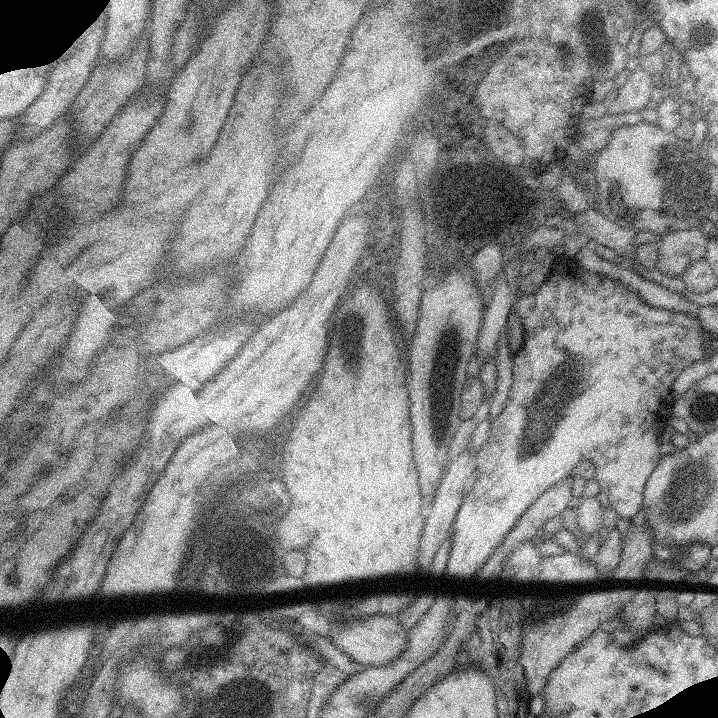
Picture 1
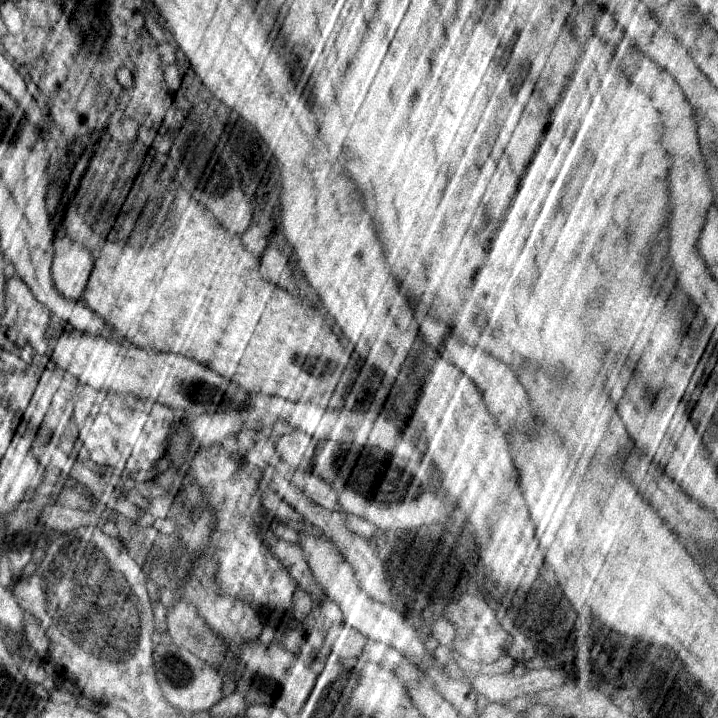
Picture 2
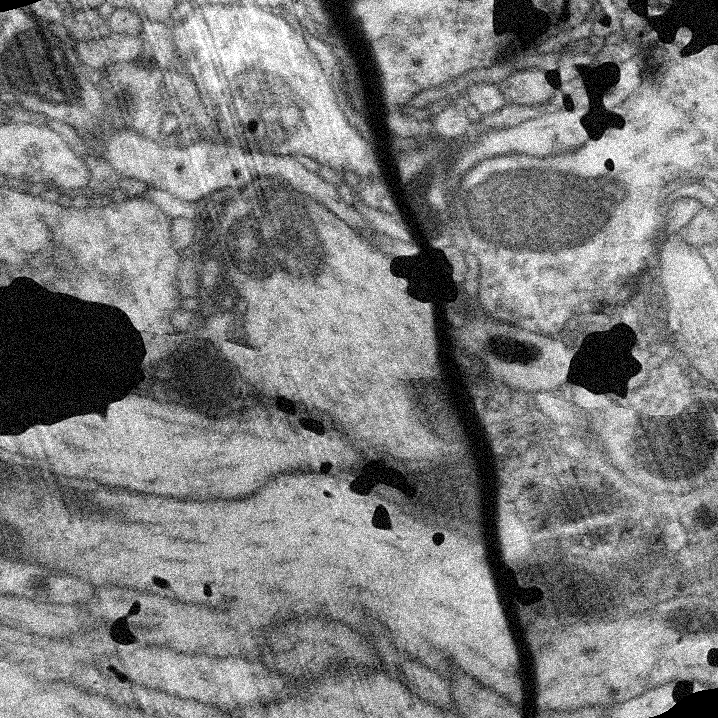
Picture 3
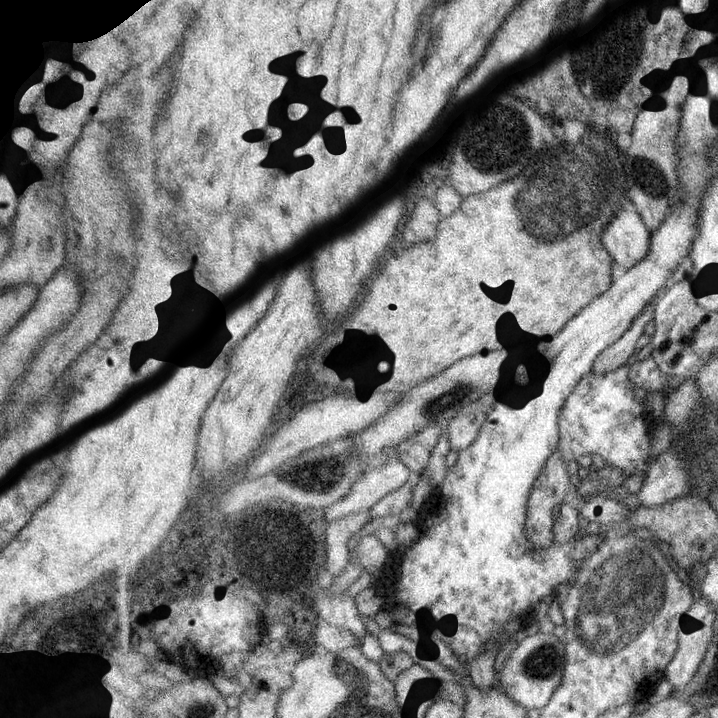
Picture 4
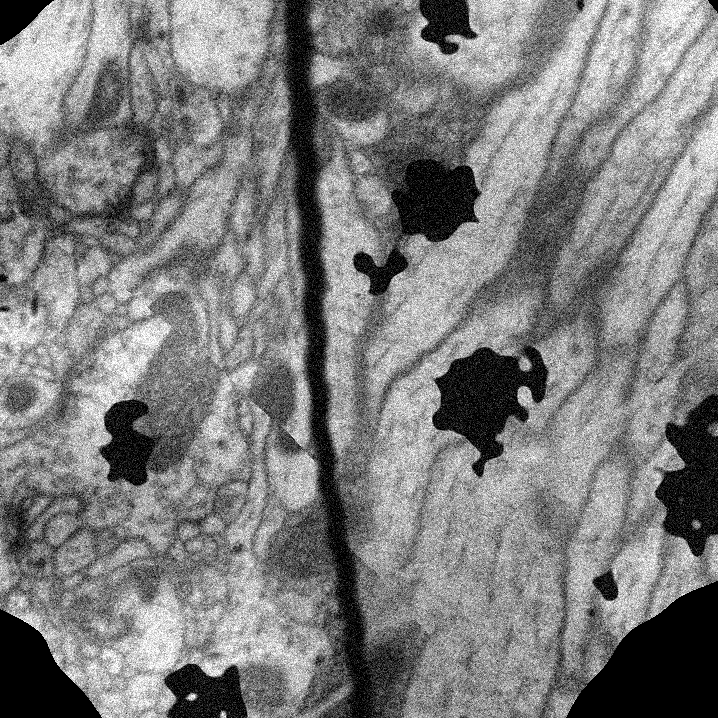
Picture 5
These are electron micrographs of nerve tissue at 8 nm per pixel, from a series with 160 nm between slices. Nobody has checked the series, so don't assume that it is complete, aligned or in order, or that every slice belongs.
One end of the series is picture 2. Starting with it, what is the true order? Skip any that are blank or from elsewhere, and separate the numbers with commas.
2, 4, 1, 5, 3

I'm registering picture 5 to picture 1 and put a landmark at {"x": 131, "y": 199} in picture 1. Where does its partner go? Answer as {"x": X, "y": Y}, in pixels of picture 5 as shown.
{"x": 580, "y": 457}

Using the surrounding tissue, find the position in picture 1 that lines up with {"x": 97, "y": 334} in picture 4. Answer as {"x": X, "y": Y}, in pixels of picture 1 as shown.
{"x": 186, "y": 125}

